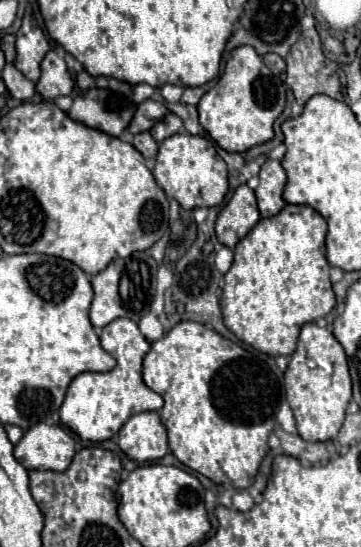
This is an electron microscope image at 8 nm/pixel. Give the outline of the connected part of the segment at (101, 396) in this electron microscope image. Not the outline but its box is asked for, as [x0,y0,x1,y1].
[60,318,162,442]

